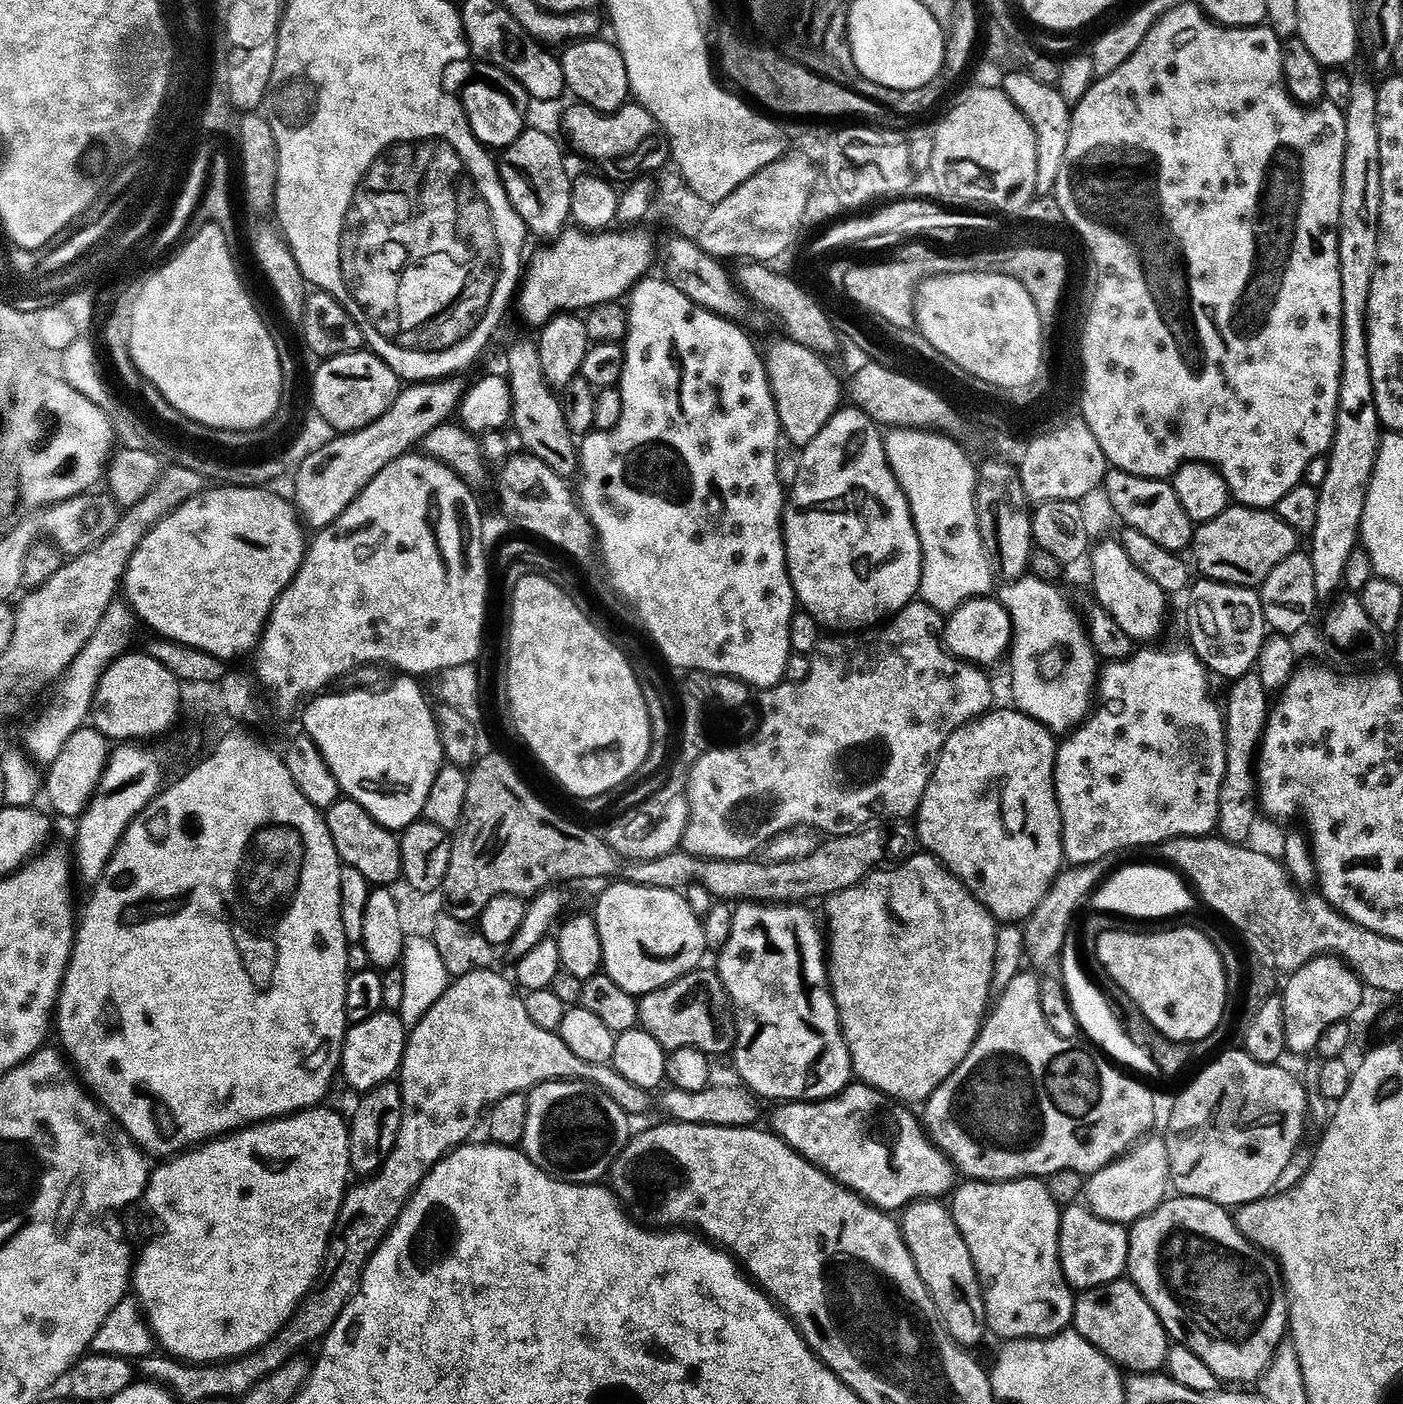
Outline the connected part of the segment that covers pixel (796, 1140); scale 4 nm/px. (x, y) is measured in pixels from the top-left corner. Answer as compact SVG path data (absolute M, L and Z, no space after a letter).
M853 1082L839 1092L838 1095L832 1096L828 1100L810 1100L807 1102L784 1102L779 1105L780 1108L772 1116L771 1131L775 1135L781 1137L791 1148L798 1153L799 1156L805 1156L810 1163L816 1164L824 1172L828 1173L833 1180L837 1180L843 1188L849 1188L856 1195L861 1196L869 1204L873 1204L875 1208L879 1208L882 1212L889 1214L899 1213L901 1210L908 1207L908 1205L915 1203L918 1200L934 1200L937 1198L944 1198L949 1195L957 1187L958 1173L951 1160L936 1147L928 1138L927 1132L924 1131L923 1123L918 1119L911 1107L908 1106L894 1106L893 1101L888 1097L882 1095L878 1090L874 1090L868 1084L861 1084Z

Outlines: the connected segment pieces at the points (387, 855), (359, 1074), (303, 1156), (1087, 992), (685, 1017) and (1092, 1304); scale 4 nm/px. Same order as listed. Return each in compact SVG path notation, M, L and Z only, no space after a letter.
M341 798L327 809L326 819L330 838L334 838L334 850L338 850L341 865L357 872L372 886L392 886L402 876L402 850L395 831L383 828L358 802Z
M382 1010L366 1022L358 1022L349 1027L344 1036L344 1053L340 1055L339 1071L344 1072L344 1080L359 1094L373 1092L378 1086L397 1079L400 1063L404 1061L404 1048L408 1044L409 1029L392 1010Z
M317 1106L315 1108L307 1108L305 1112L295 1112L292 1116L280 1116L276 1120L264 1120L260 1124L253 1124L251 1126L245 1126L239 1130L233 1130L228 1133L227 1136L218 1136L214 1140L207 1141L195 1148L189 1148L171 1158L165 1159L163 1162L151 1169L148 1178L148 1189L144 1191L144 1198L142 1201L142 1207L148 1211L148 1216L153 1220L152 1224L152 1237L144 1244L144 1249L139 1249L138 1255L134 1260L134 1271L132 1279L130 1281L131 1287L134 1289L135 1299L138 1301L146 1319L148 1327L152 1329L152 1334L157 1345L160 1344L167 1355L189 1365L199 1364L201 1366L206 1364L218 1364L226 1360L238 1360L242 1356L248 1356L252 1352L257 1352L262 1346L266 1346L270 1341L275 1338L277 1334L288 1324L288 1321L292 1319L296 1309L300 1307L300 1303L303 1302L305 1296L312 1290L313 1286L319 1281L321 1271L324 1267L324 1259L328 1256L328 1243L332 1240L336 1231L336 1219L341 1212L340 1207L344 1201L344 1195L348 1192L350 1187L350 1181L348 1181L348 1175L354 1172L352 1163L350 1162L350 1138L348 1137L348 1130L350 1124L347 1119L344 1120L336 1112L331 1112L328 1106Z
M1065 950L1058 961L1058 968L1059 971L1064 971L1062 973L1064 989L1068 992L1076 1021L1080 1024L1081 1033L1085 1037L1089 1036L1087 1039L1117 1065L1123 1066L1133 1073L1141 1072L1141 1074L1136 1073L1141 1077L1155 1077L1157 1071L1154 1058L1150 1058L1150 1054L1146 1050L1142 1050L1142 1046L1138 1046L1138 1042L1134 1042L1134 1038L1130 1038L1130 1034L1126 1034L1123 1020L1120 1019L1116 1009L1109 1004L1107 998L1096 988L1092 977L1088 975L1085 965L1082 963L1081 957L1077 953L1075 956L1072 950Z
M697 970L678 978L665 988L639 997L639 1027L648 1032L668 1052L679 1048L702 1050L710 1058L733 1051L736 1026L730 1011L728 992L715 971Z
M1127 1278L1087 1289L1076 1301L1074 1331L1092 1343L1113 1364L1124 1370L1129 1368L1127 1370L1129 1373L1156 1374L1167 1365L1170 1347L1168 1332L1159 1321L1158 1314L1151 1309L1150 1303L1146 1302L1146 1298L1138 1290L1138 1286L1134 1286L1132 1281Z

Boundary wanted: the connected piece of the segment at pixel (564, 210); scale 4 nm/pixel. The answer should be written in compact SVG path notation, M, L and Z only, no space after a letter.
M532 128L521 131L508 148L503 149L498 167L500 181L504 183L506 194L522 222L533 237L541 236L548 242L569 227L572 217L573 173L568 173L568 164L564 161L564 152L560 144L548 132L539 132Z

